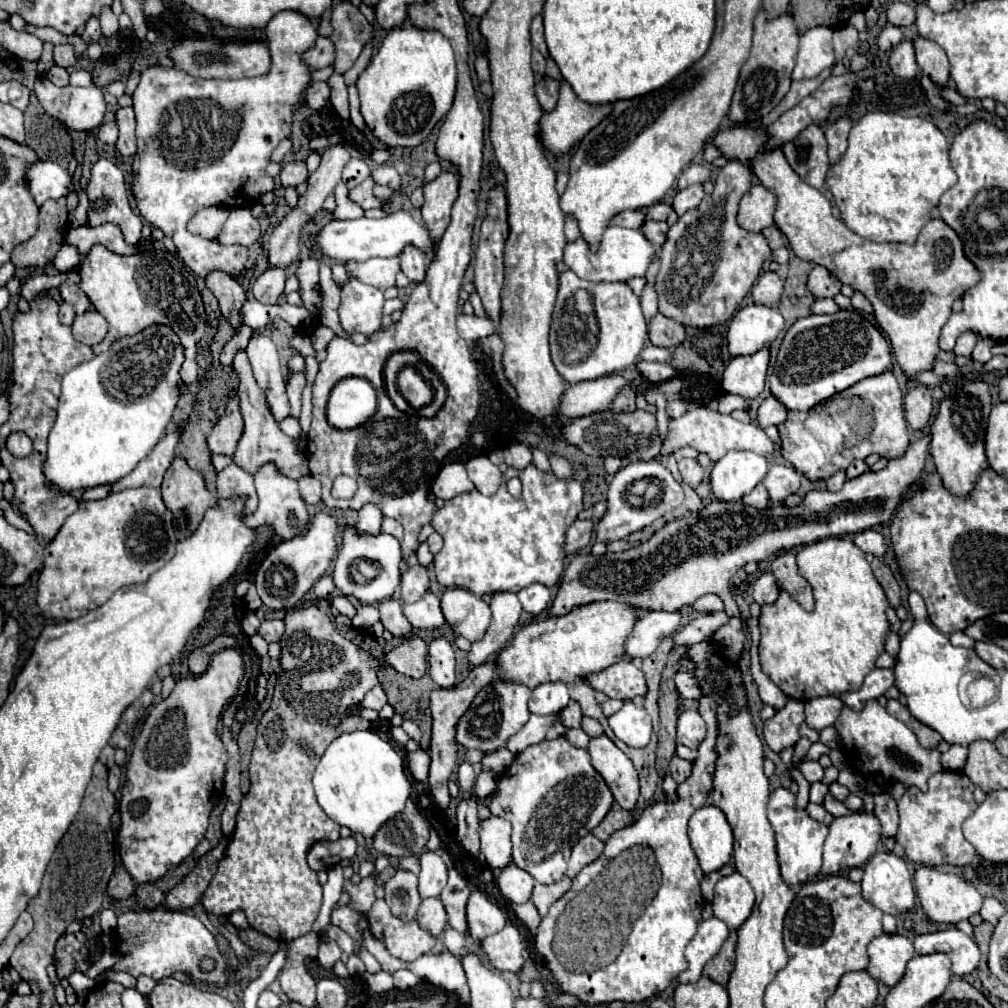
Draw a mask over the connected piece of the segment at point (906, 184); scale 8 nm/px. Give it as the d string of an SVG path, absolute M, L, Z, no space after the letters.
M867 112L859 118L849 134L849 148L827 172L827 186L835 198L843 222L857 234L873 242L907 242L913 244L919 230L931 220L931 208L941 194L957 182L949 162L949 144L941 130L927 118L901 116L897 112Z

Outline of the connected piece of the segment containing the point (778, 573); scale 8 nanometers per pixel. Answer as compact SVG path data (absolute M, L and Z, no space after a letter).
M787 552L787 554L777 556L773 560L773 564L771 564L771 574L777 580L777 586L781 590L785 590L791 598L795 598L803 608L807 608L807 610L813 608L813 592L811 592L811 586L799 574L793 552Z

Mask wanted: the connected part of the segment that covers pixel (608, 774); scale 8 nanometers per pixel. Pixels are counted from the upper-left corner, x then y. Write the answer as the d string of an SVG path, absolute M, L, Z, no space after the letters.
M591 738L589 750L595 770L605 778L617 804L623 810L633 810L639 798L639 778L631 760L607 738Z

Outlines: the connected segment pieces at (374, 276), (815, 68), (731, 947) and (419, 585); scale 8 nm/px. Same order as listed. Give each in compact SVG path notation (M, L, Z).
M369 258L365 262L347 262L345 268L361 282L385 290L395 286L395 276L399 272L399 258Z
M811 28L799 38L799 52L797 64L793 68L791 78L815 78L825 68L835 64L833 54L833 30L829 28Z
M731 930L729 932L729 938L725 940L725 944L721 946L719 954L713 956L705 968L703 968L703 976L715 980L717 984L727 984L729 980L729 974L733 972L733 966L735 966L735 944L737 944L737 934Z
M415 564L401 574L401 600L403 602L415 602L427 590L429 590L429 578L427 578L425 566Z

